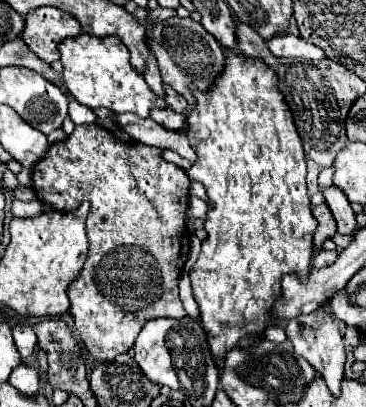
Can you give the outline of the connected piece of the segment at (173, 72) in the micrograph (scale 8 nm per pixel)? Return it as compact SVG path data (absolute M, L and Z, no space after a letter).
M171 17L163 23L157 23L151 29L149 39L151 39L151 49L157 57L163 81L171 85L189 103L195 103L191 85L195 85L201 93L207 93L217 83L217 79L225 69L225 49L213 39L211 33L203 29L199 21Z

